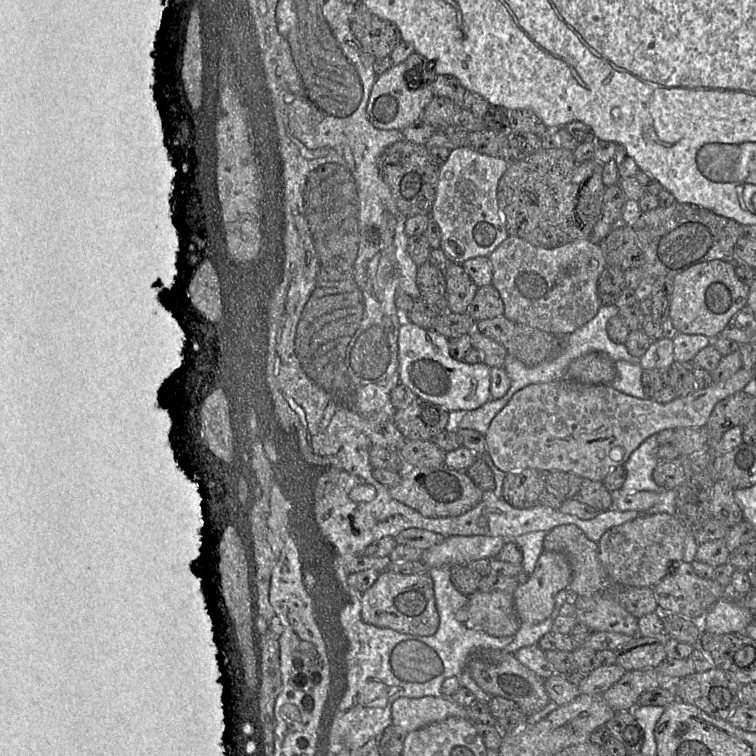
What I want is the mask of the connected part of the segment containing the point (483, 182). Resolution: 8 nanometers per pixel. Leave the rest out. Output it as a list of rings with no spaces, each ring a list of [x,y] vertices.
[[[461,146],[452,149],[447,160],[440,165],[431,219],[441,230],[440,248],[453,263],[488,257],[509,236],[497,200],[497,184],[508,162]]]

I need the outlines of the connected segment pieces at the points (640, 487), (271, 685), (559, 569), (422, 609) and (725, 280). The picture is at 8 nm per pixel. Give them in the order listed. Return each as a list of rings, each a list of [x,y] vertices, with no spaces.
[[[652,435],[632,452],[623,465],[627,471],[627,478],[621,493],[667,490],[662,489],[653,478],[654,469],[660,462],[657,457],[659,446],[657,436]]]
[[[276,615],[271,617],[268,623],[269,630],[262,636],[260,643],[261,712],[265,742],[271,743],[271,745],[266,745],[266,749],[274,749],[275,703],[282,690],[279,636],[283,633],[283,626]]]
[[[543,551],[528,581],[519,585],[512,594],[521,624],[537,624],[547,619],[554,609],[556,596],[568,589],[570,580],[571,568],[567,558],[559,552]]]
[[[380,572],[375,583],[362,593],[361,601],[361,616],[367,624],[416,636],[431,636],[438,630],[434,583],[428,572],[409,575]]]
[[[710,260],[693,265],[672,277],[669,318],[677,333],[717,338],[730,319],[747,307],[748,285],[735,272],[733,262]]]

